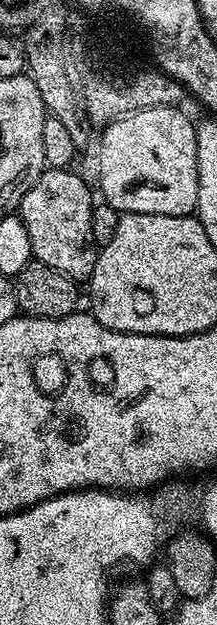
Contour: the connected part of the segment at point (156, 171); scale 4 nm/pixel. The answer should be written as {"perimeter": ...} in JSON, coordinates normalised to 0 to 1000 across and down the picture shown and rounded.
{"perimeter":[[[783,170],[691,171],[558,186],[548,190],[502,192],[475,203],[479,214],[461,219],[461,309],[475,326],[525,331],[548,341],[650,341],[654,344],[802,344],[857,347],[899,342],[912,325],[912,229],[903,227],[903,200],[880,194],[848,174]]]}

